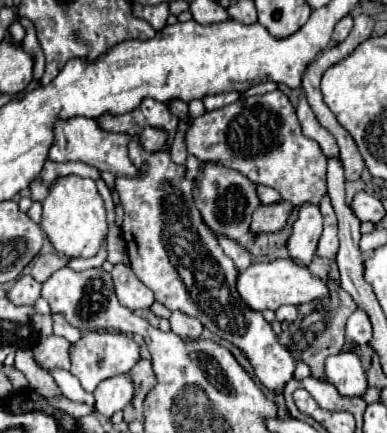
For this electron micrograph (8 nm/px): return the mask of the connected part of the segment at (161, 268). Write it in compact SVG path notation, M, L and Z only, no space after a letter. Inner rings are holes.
M145 98L135 110L127 114L113 116L111 112L95 118L99 128L105 132L127 134L129 140L129 158L131 162L145 168L143 176L117 176L115 188L125 210L125 220L121 224L121 236L125 240L129 266L137 280L155 292L155 300L167 306L169 310L181 310L189 316L197 316L205 328L217 334L223 340L239 346L253 364L253 370L261 384L273 392L283 392L283 386L289 382L295 370L295 358L289 348L279 342L279 336L273 332L273 326L263 318L261 312L253 312L239 296L235 288L237 270L233 260L221 250L217 236L205 224L199 208L193 200L193 190L197 188L195 178L185 178L187 166L173 164L171 160L171 142L177 132L179 118L171 110L153 98ZM147 128L159 128L167 132L167 144L157 150L145 150L141 146L141 132Z

